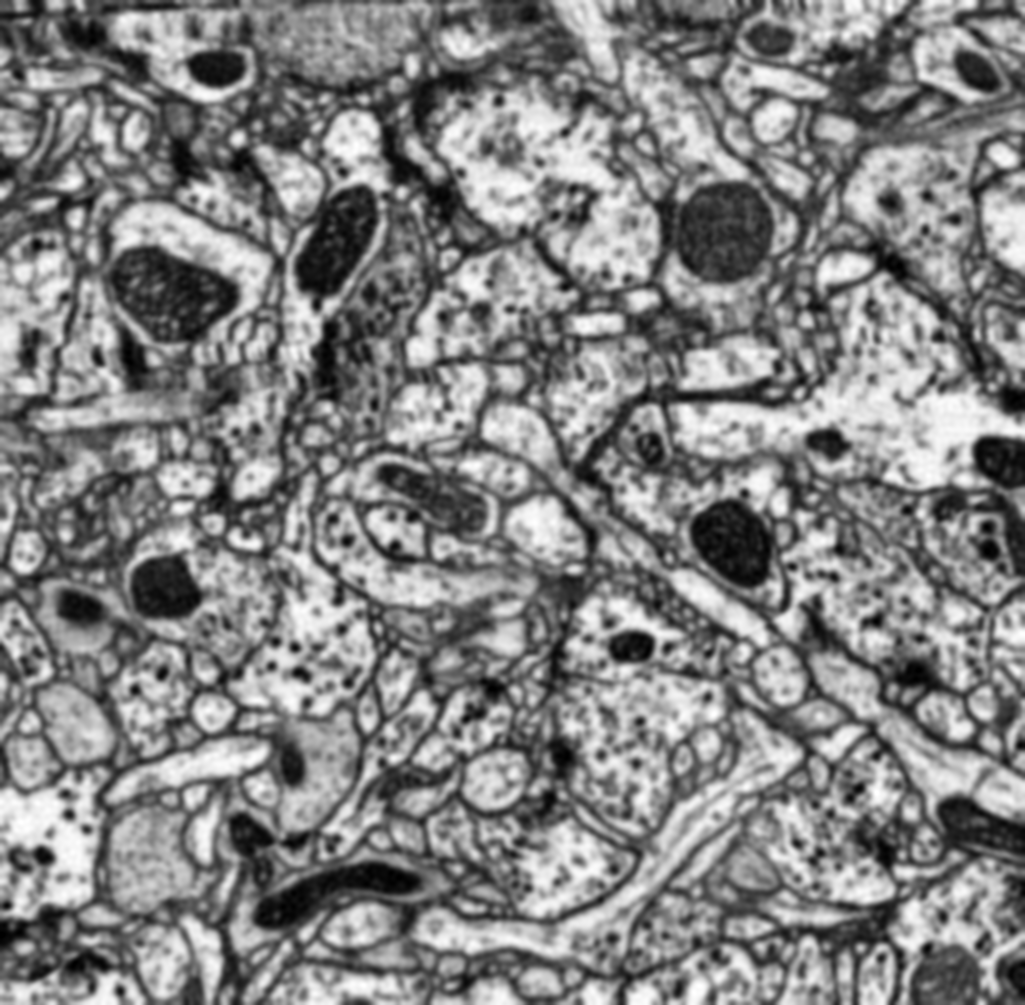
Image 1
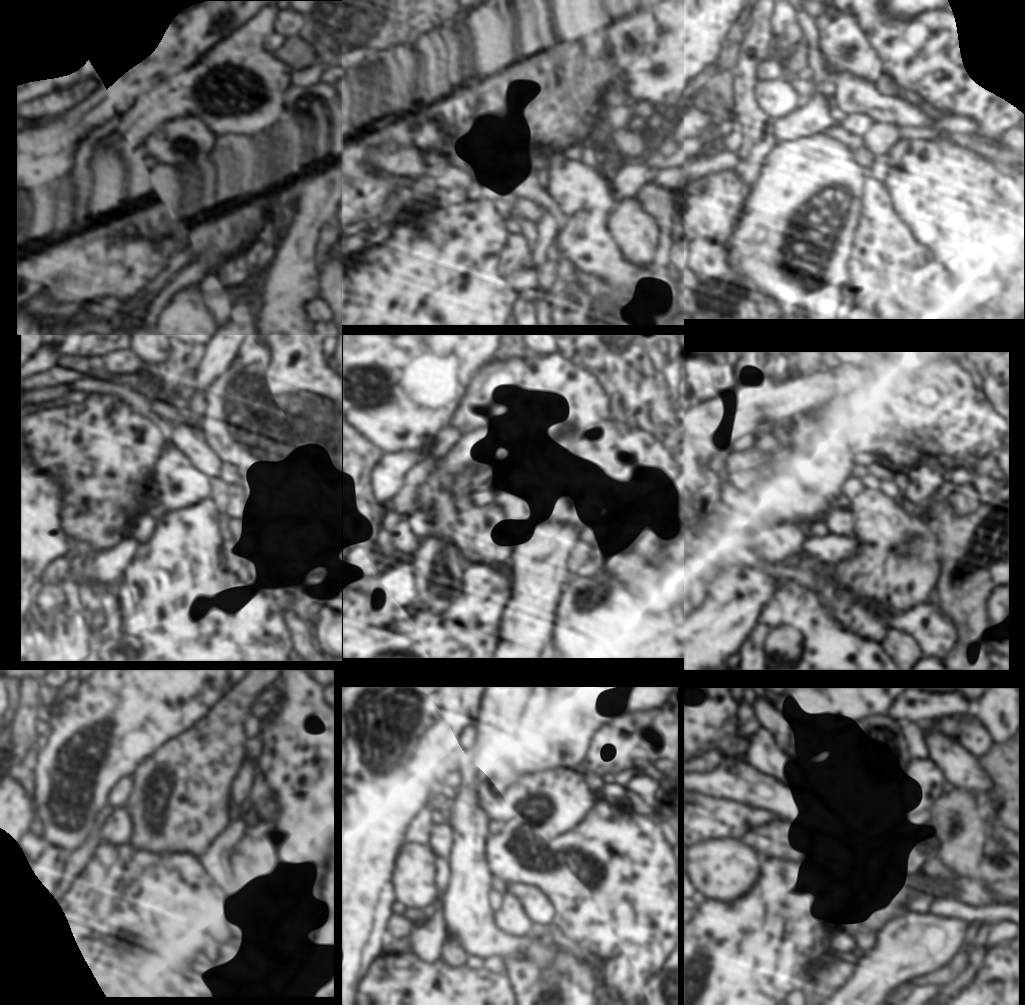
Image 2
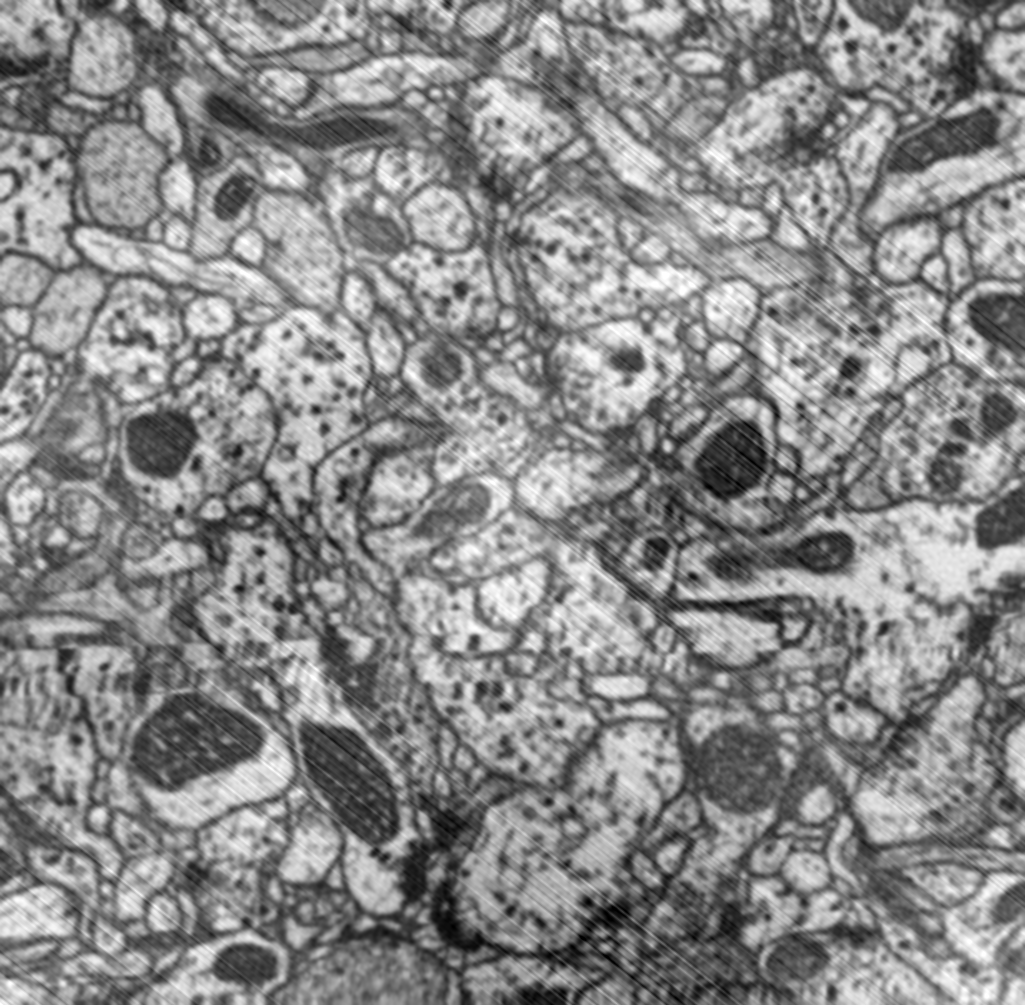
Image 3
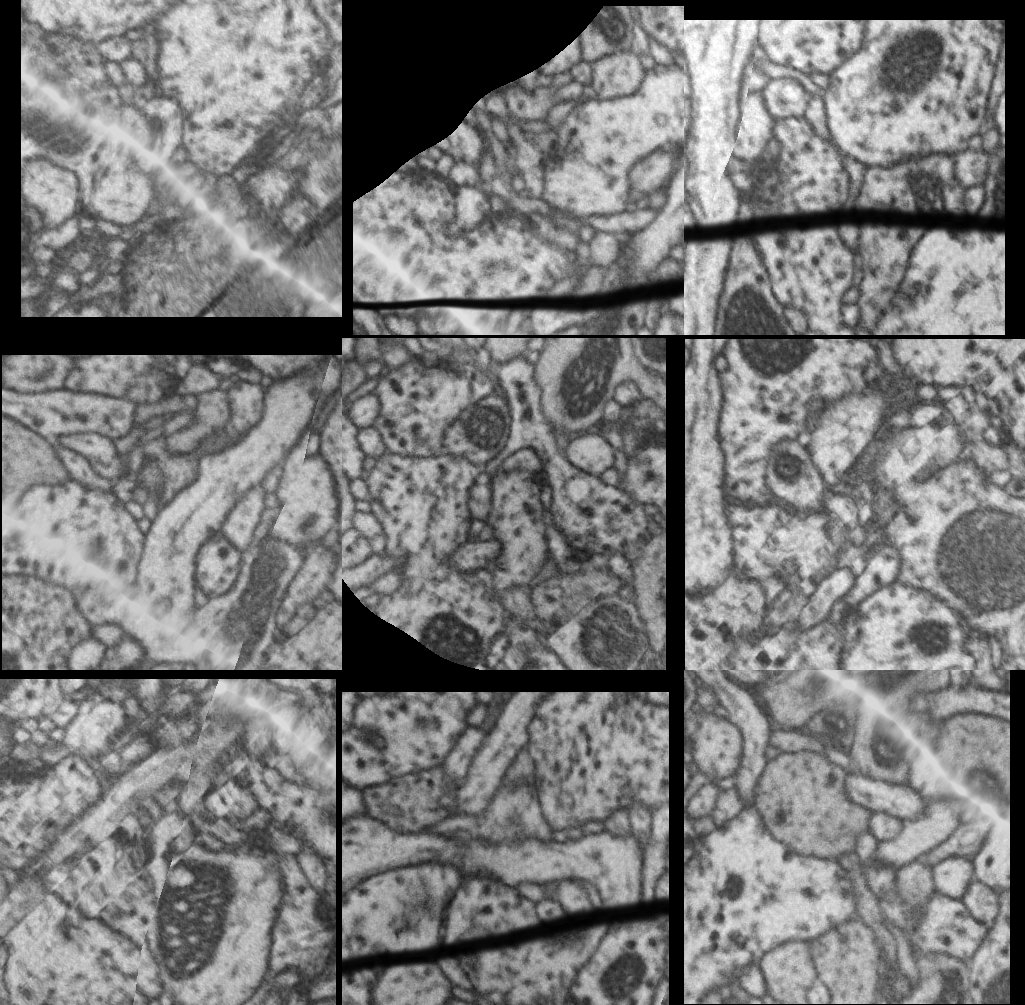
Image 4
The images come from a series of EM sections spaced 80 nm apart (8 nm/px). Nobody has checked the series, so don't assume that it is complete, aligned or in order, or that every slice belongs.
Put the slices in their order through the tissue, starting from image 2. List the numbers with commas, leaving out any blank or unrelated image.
2, 4, 1, 3

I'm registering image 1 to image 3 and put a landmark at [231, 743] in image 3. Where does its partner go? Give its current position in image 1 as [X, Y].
[218, 290]

